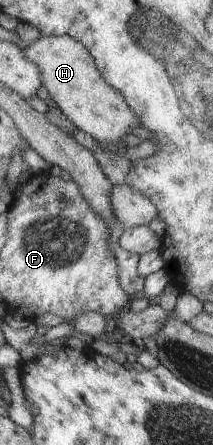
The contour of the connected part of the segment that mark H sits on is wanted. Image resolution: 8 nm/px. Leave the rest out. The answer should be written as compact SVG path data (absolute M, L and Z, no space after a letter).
M64 35L41 36L23 51L26 59L38 65L41 85L50 96L49 103L61 110L70 123L100 145L125 147L122 137L138 127L138 117L125 105L122 93L102 79L92 57L78 41Z

